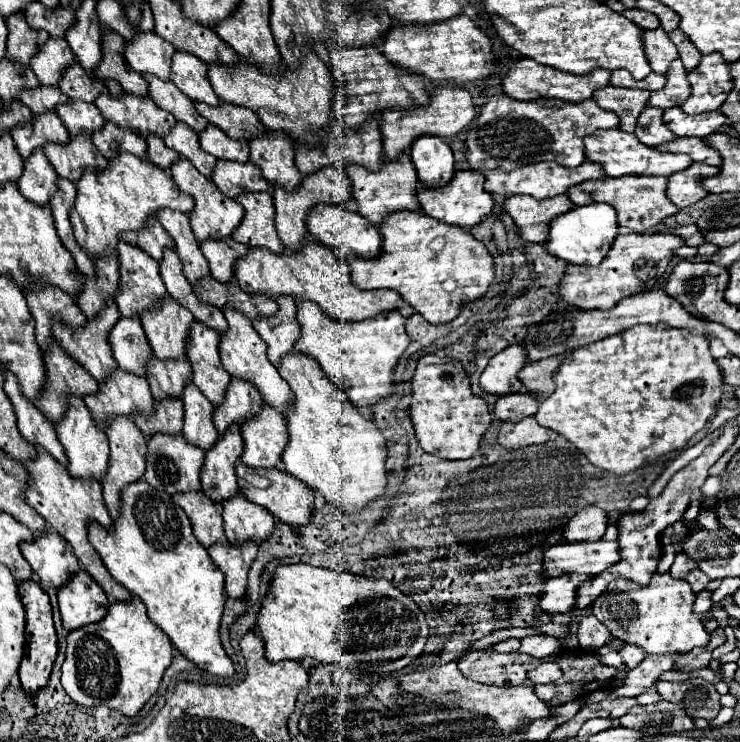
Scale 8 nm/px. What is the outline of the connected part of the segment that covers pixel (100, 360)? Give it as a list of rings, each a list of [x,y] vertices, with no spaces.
[[[108,303],[92,323],[84,325],[84,331],[68,331],[68,327],[54,327],[54,335],[62,349],[76,359],[98,383],[104,381],[114,369],[116,361],[108,345],[108,333],[120,319],[120,311],[114,303]]]

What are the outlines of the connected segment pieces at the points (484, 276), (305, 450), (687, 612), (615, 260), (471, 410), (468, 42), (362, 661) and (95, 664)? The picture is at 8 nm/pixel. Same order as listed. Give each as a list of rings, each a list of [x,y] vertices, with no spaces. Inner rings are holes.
[[[400,211],[400,215],[388,215],[388,219],[384,219],[384,227],[378,229],[380,237],[384,239],[384,247],[380,247],[380,259],[356,259],[356,255],[346,255],[354,285],[358,285],[360,289],[398,291],[402,299],[410,307],[414,307],[428,323],[450,323],[466,303],[482,297],[494,279],[492,255],[488,253],[484,243],[474,239],[466,229],[448,227],[448,223],[440,223],[418,211]]]
[[[290,351],[280,361],[278,371],[280,371],[282,379],[288,381],[290,389],[294,393],[294,405],[284,417],[286,427],[288,427],[288,447],[284,449],[284,455],[282,455],[286,471],[290,475],[294,475],[296,479],[304,481],[314,491],[322,493],[326,501],[330,501],[334,507],[342,509],[344,513],[348,513],[348,515],[360,513],[364,507],[368,507],[376,497],[382,497],[386,491],[388,475],[384,469],[384,463],[386,463],[384,435],[378,431],[378,427],[374,425],[372,419],[358,413],[358,409],[350,403],[350,399],[344,391],[340,391],[326,375],[322,375],[324,371],[316,363],[316,359],[304,355],[304,353],[298,353],[298,351]]]
[[[654,573],[650,585],[646,587],[638,587],[628,593],[600,595],[592,605],[592,613],[614,637],[624,643],[638,645],[648,655],[690,653],[696,647],[706,647],[710,641],[710,633],[706,633],[702,621],[692,611],[694,599],[696,595],[686,581],[674,579],[668,573]]]
[[[618,235],[612,243],[612,251],[608,251],[608,259],[604,259],[598,267],[566,267],[566,273],[558,283],[558,297],[582,311],[612,309],[620,299],[652,289],[664,275],[666,265],[672,261],[672,251],[680,245],[684,245],[684,241],[676,235]]]
[[[458,361],[436,365],[418,363],[412,379],[412,401],[408,405],[408,415],[420,447],[444,461],[470,459],[478,451],[480,439],[492,421],[486,401],[472,393],[470,379]]]
[[[464,13],[456,19],[436,23],[436,27],[400,27],[400,23],[392,23],[392,31],[388,33],[388,39],[384,39],[382,51],[398,67],[420,73],[434,83],[446,79],[456,85],[468,85],[470,81],[488,77],[494,65],[488,35],[484,35],[484,31]]]
[[[312,565],[276,567],[256,627],[272,663],[312,657],[320,663],[340,663],[380,675],[414,663],[428,641],[424,613],[390,581]]]
[[[138,597],[130,603],[110,603],[100,623],[88,623],[70,631],[66,661],[62,663],[62,687],[74,703],[84,707],[106,705],[128,717],[136,715],[142,705],[158,691],[162,675],[172,661],[172,643],[156,627]]]

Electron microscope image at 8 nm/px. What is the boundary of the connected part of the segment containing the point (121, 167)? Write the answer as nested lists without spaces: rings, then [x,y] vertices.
[[[120,153],[108,161],[104,171],[84,171],[76,181],[76,201],[70,211],[70,221],[78,243],[82,243],[90,257],[98,257],[116,253],[118,233],[142,229],[146,219],[154,217],[162,207],[190,213],[194,199],[184,195],[166,171],[152,167],[146,159]]]

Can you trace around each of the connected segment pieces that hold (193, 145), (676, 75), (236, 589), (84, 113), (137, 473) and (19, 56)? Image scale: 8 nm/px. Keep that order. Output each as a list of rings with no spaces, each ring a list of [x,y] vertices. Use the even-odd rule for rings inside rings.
[[[178,121],[178,123],[172,127],[172,131],[164,137],[164,143],[166,143],[170,149],[178,151],[184,159],[192,161],[194,167],[196,167],[204,177],[210,179],[212,167],[214,167],[216,159],[212,159],[212,155],[208,155],[208,153],[200,147],[198,135],[196,135],[186,123],[180,123],[180,121]]]
[[[680,59],[672,61],[668,71],[666,71],[666,87],[660,91],[654,91],[648,99],[648,107],[660,107],[660,109],[670,109],[682,105],[688,95],[690,95],[690,83],[686,79],[686,69],[680,63]]]
[[[230,543],[212,545],[208,553],[226,577],[226,595],[232,599],[242,597],[246,591],[248,569],[258,553],[258,543],[244,543],[244,547],[232,547]]]
[[[68,101],[60,103],[56,107],[60,119],[68,127],[70,135],[78,135],[82,131],[94,133],[104,125],[104,117],[100,115],[100,109],[94,103],[80,103],[80,101]]]
[[[118,415],[116,419],[112,419],[112,423],[104,429],[104,433],[110,441],[110,461],[108,461],[108,471],[102,477],[102,489],[104,489],[104,503],[110,511],[110,517],[116,519],[120,513],[120,491],[122,491],[122,487],[144,477],[146,439],[144,439],[144,435],[140,435],[140,429],[136,427],[134,419],[128,419],[126,415]]]
[[[20,11],[20,15],[12,15],[12,19],[6,19],[6,25],[8,25],[6,57],[16,59],[22,65],[28,65],[48,35],[44,35],[44,31],[32,31],[28,23],[24,23],[24,11]]]

